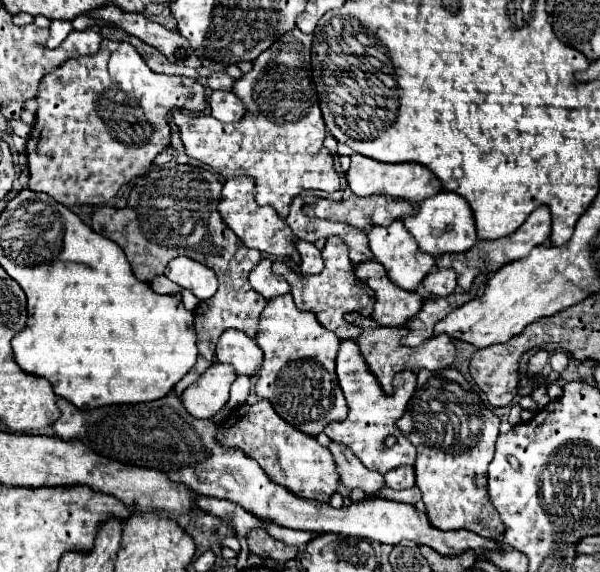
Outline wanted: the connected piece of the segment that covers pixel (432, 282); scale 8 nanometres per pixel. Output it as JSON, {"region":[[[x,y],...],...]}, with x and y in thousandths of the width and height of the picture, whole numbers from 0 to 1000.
{"region":[[[727,472],[727,476],[717,476],[703,500],[717,510],[717,514],[727,514],[727,517],[750,517],[757,514],[760,507],[760,476],[757,472]]]}

